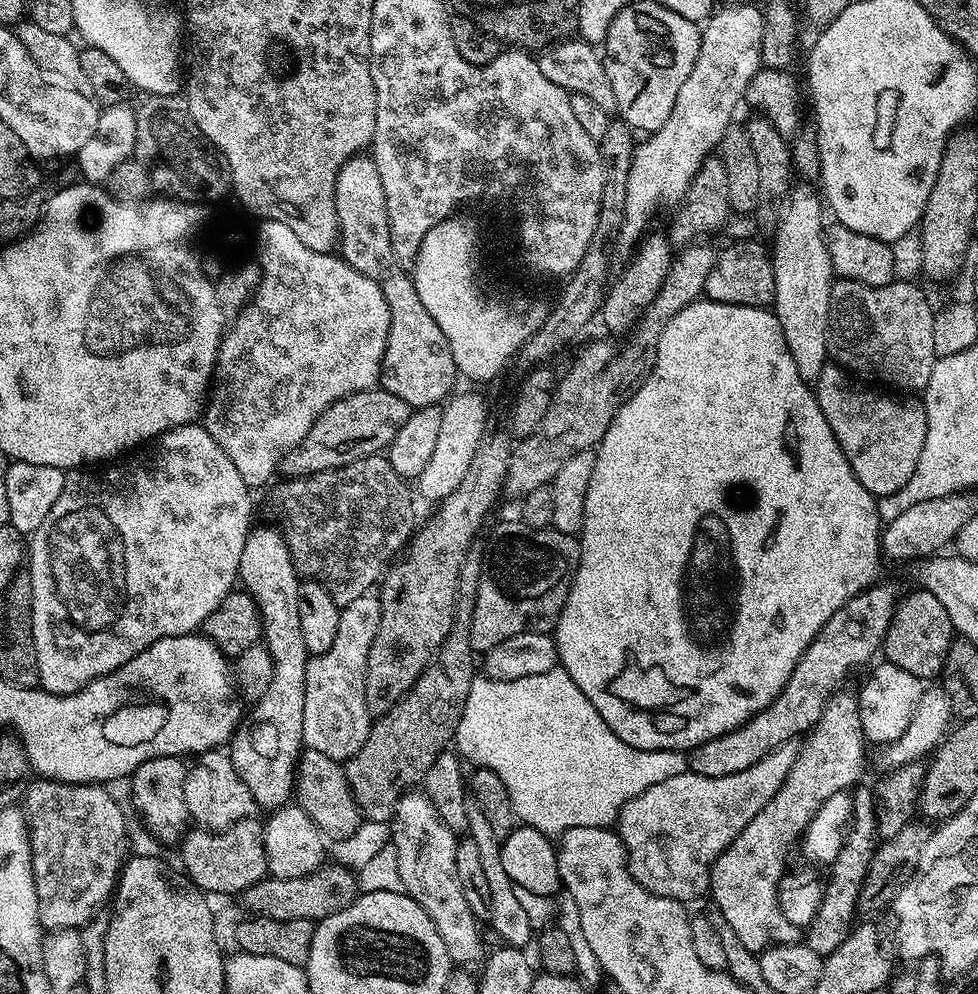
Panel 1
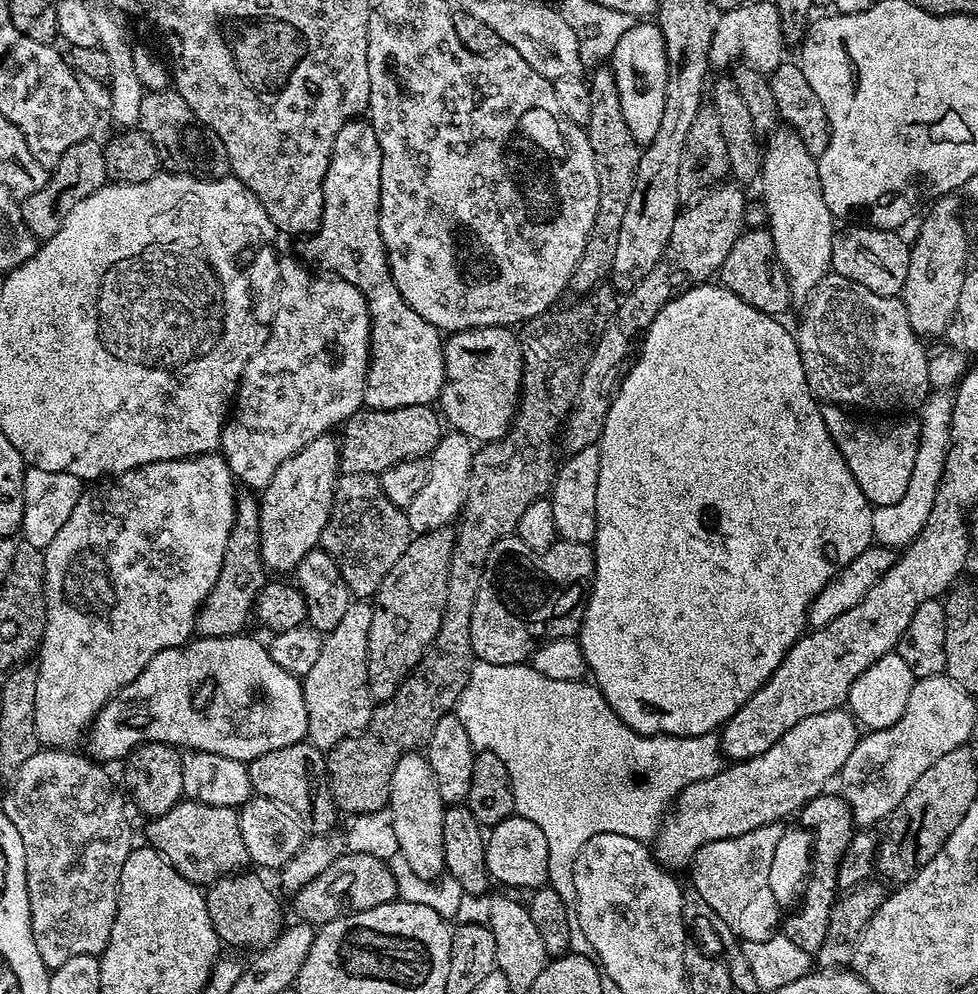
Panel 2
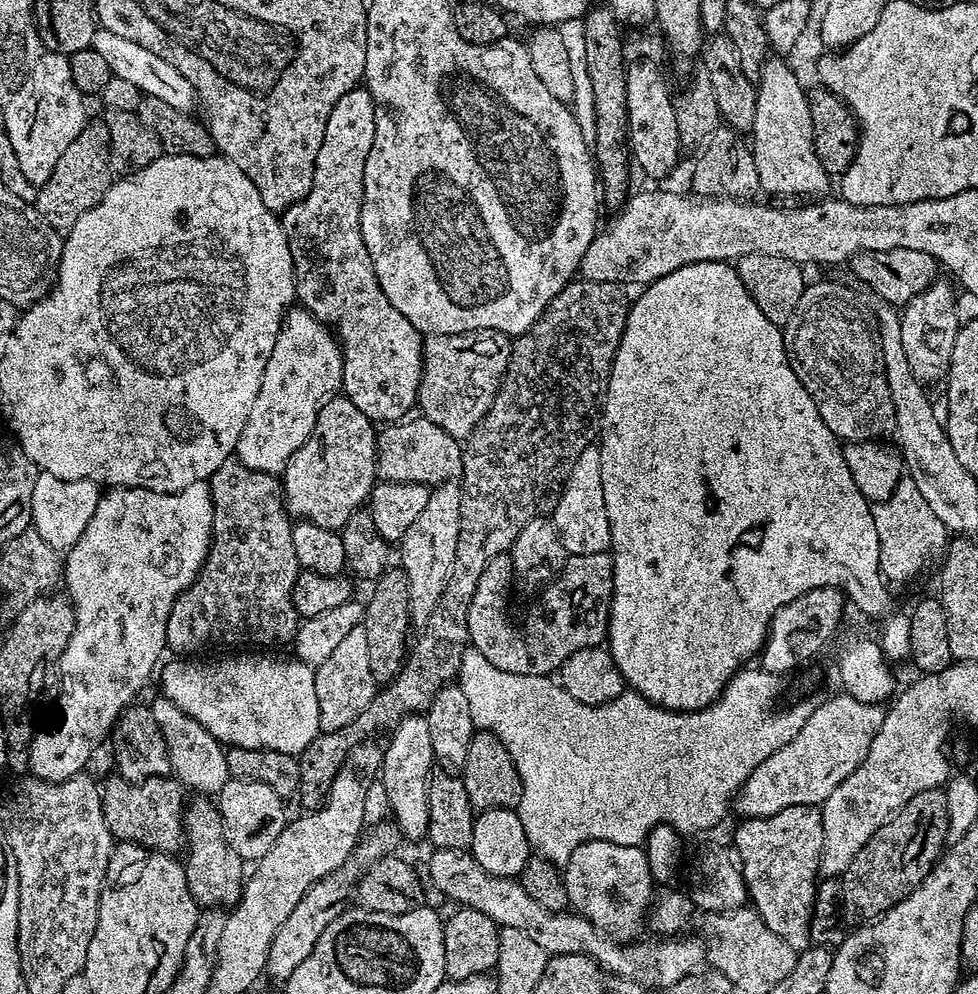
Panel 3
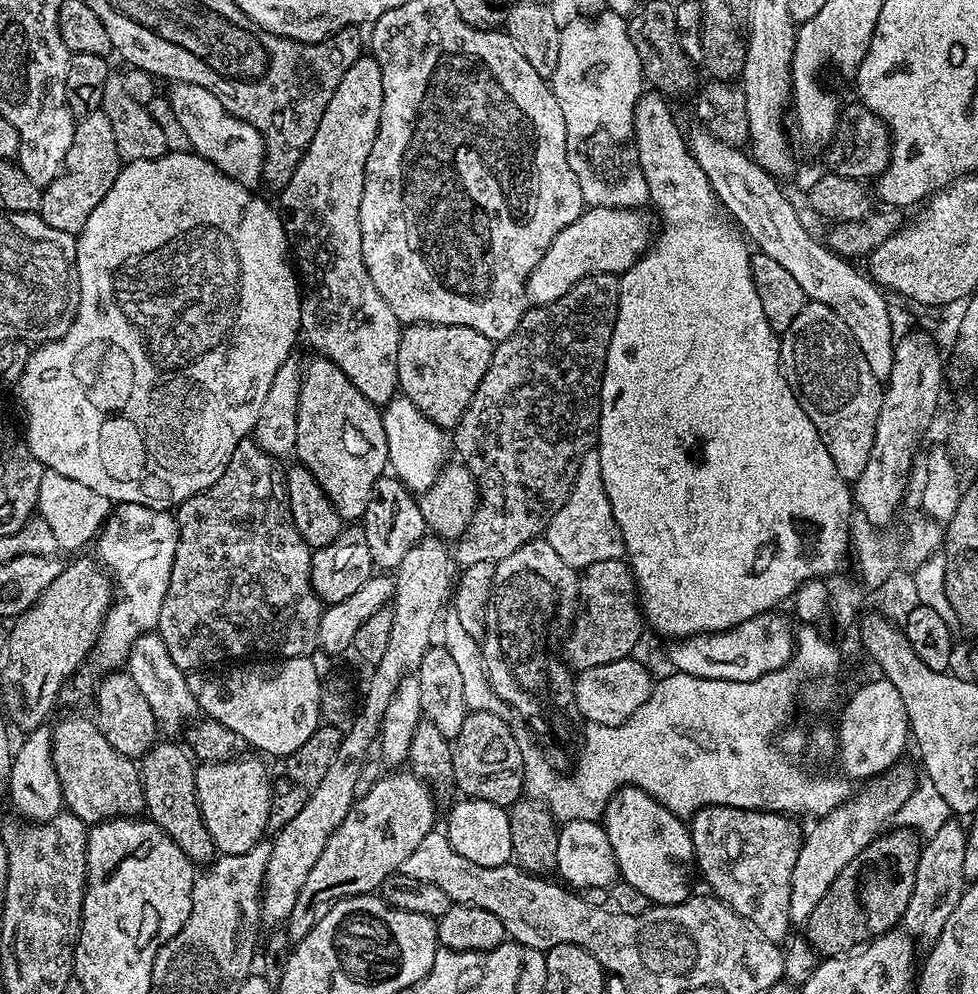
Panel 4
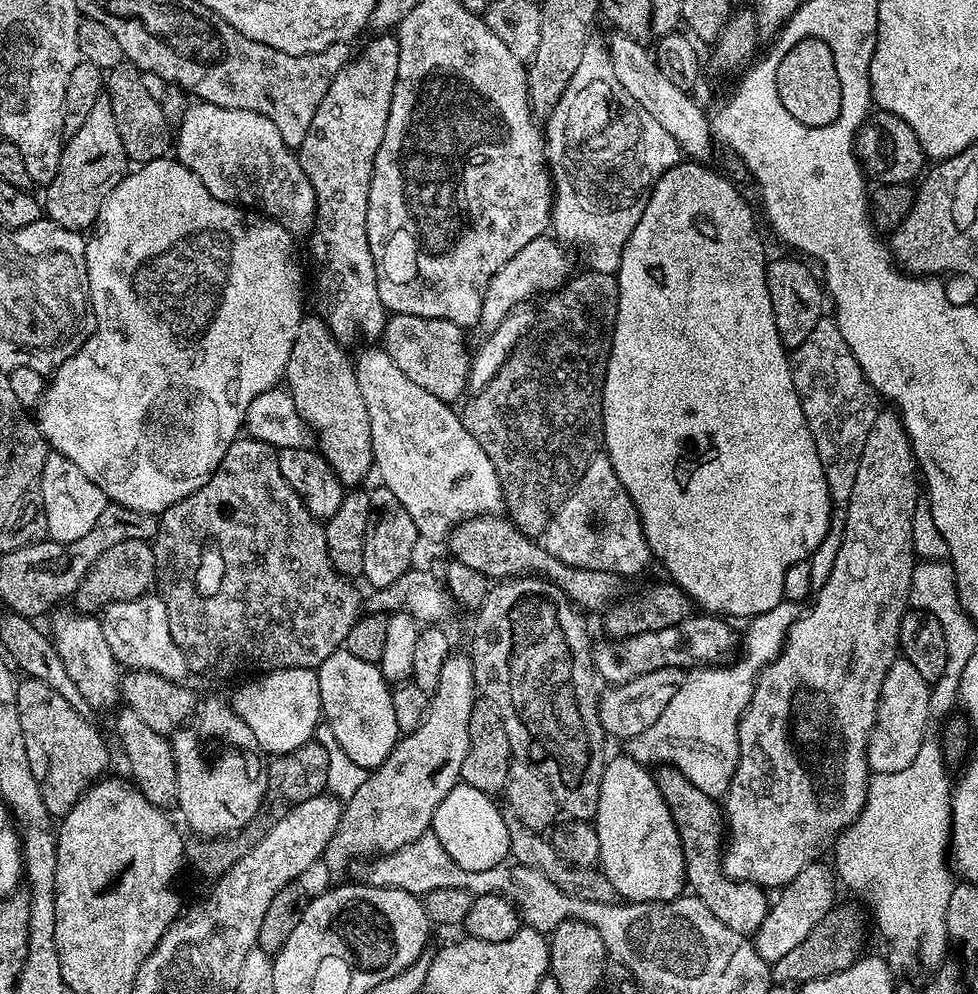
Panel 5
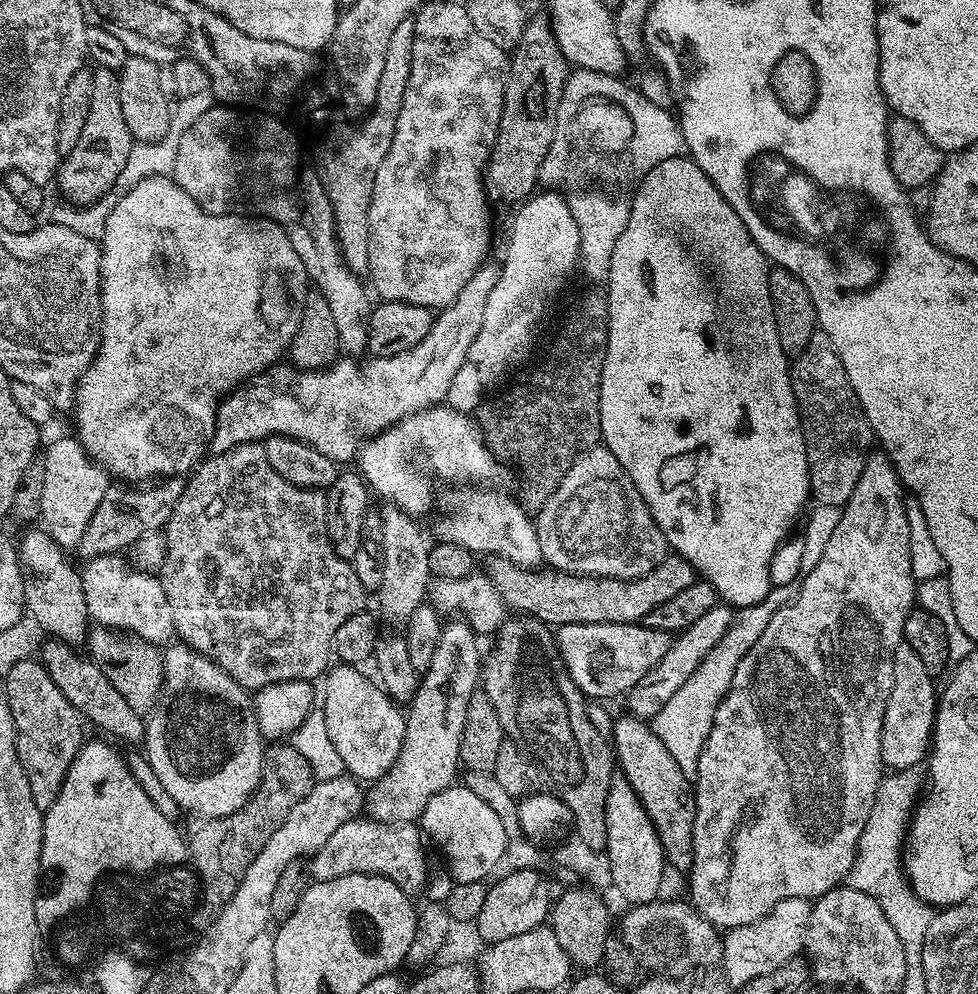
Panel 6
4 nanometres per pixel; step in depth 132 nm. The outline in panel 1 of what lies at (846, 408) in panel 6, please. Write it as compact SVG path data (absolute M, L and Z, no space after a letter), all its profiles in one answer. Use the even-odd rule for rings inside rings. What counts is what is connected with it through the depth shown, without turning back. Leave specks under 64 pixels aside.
M837 279L830 290L828 351L835 363L857 377L881 380L892 388L901 388L904 394L920 394L926 382L930 382L930 370L934 370L938 358L933 343L934 320L934 308L928 305L923 290L916 284L893 282L886 286L866 286L857 280Z

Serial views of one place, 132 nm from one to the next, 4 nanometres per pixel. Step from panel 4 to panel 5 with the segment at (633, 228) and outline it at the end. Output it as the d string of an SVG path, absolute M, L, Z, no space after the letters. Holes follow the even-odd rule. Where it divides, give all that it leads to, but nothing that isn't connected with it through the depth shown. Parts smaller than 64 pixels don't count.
M548 234L534 238L534 242L522 246L522 250L518 250L518 254L514 254L514 258L510 258L510 262L506 262L506 266L502 266L490 278L484 291L484 301L480 311L481 321L485 325L488 323L488 326L495 326L509 315L508 311L515 304L530 299L535 292L548 294L559 289L570 276L568 256L564 250L566 250L565 245Z

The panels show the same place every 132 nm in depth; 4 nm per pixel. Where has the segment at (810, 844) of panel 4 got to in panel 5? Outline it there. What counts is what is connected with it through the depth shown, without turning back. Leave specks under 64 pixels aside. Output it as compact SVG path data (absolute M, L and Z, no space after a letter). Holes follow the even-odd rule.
M824 862L807 864L783 888L779 889L780 896L771 901L766 918L762 922L760 929L754 933L754 943L758 954L762 959L774 962L778 958L783 958L789 950L794 950L818 926L818 922L823 916L828 915L834 907L832 899L836 896L837 885L834 883L834 872L828 868ZM833 884L833 885L832 885Z

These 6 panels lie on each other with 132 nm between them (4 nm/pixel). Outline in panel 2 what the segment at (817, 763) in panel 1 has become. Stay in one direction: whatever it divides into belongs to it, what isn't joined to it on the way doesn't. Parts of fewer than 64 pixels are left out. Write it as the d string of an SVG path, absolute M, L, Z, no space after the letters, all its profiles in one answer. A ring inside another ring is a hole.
M780 822L758 826L758 830L750 830L750 834L710 842L694 854L690 887L702 894L703 901L722 918L725 928L776 930L781 927L782 909L770 891L770 861L774 859L774 850L785 829Z

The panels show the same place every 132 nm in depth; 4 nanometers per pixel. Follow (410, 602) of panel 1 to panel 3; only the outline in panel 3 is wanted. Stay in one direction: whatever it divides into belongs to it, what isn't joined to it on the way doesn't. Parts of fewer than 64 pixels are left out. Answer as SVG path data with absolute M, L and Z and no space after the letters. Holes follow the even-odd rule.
M385 571L384 575L375 581L376 589L372 597L363 605L362 626L366 630L366 643L370 654L370 674L374 674L377 685L383 686L394 679L404 665L406 653L410 648L408 628L413 627L408 609L408 583L403 571Z

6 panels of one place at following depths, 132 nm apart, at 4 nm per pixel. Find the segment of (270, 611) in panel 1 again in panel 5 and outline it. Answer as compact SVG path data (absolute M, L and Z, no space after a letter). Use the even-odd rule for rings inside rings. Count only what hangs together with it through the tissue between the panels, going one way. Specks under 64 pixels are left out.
M319 314L305 315L298 326L298 334L294 338L294 346L290 350L290 362L286 362L284 380L286 390L292 396L294 406L300 417L314 433L318 450L332 467L332 473L345 486L360 486L373 471L372 439L370 438L370 414L366 414L366 401L362 399L362 390L358 390L358 378L354 360L344 353L345 345L333 336L326 322Z

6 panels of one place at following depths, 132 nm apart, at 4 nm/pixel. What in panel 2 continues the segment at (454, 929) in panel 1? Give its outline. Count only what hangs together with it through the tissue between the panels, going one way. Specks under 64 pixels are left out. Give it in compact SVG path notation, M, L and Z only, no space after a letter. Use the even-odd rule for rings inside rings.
M419 751L407 752L398 762L398 766L394 766L388 808L393 820L394 833L398 838L399 851L406 856L408 870L431 881L435 881L444 872L442 818L445 807L432 777L427 755Z

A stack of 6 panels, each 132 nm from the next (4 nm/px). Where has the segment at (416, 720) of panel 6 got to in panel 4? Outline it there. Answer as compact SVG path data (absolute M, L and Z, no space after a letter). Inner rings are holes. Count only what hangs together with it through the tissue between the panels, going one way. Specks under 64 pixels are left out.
M392 770L381 776L374 786L357 799L352 805L350 814L342 820L342 826L330 834L330 842L326 842L326 850L318 862L314 862L314 870L306 874L306 882L302 882L302 890L298 890L298 898L294 901L294 910L290 910L286 921L286 931L292 942L306 938L322 918L340 900L351 896L366 896L375 893L380 883L388 876L397 875L406 858L414 854L414 850L422 843L422 838L434 830L432 824L436 820L436 804L432 801L433 789L421 777L411 770Z

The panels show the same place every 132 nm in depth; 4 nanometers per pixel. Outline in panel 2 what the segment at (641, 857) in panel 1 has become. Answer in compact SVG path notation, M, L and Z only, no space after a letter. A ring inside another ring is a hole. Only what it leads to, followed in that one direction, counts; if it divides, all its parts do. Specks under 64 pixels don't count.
M843 707L830 710L826 714L810 714L810 718L802 718L798 726L786 730L786 734L782 734L782 738L778 738L778 742L774 742L774 746L766 750L766 754L758 754L758 758L729 763L721 767L718 774L686 786L669 807L664 819L660 821L660 829L656 831L654 857L657 864L667 870L687 869L694 854L702 846L718 842L722 838L738 838L738 834L750 834L750 830L758 830L758 826L783 821L785 819L783 816L788 816L791 812L792 815L799 813L809 800L821 795L827 789L824 787L831 780L833 783L839 777L846 758L850 758L850 750L854 750L861 735L861 729L852 713Z

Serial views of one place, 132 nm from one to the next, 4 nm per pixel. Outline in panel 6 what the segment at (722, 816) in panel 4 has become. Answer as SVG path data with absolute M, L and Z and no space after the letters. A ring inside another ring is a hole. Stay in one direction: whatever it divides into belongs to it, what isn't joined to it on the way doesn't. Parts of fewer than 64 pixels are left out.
M624 714L621 720L617 719L612 725L610 740L619 771L633 788L657 832L665 861L671 867L673 864L680 874L687 873L692 866L692 831L696 813L696 798L689 776L680 769L678 762L674 762L670 750L662 746L658 734L636 716Z

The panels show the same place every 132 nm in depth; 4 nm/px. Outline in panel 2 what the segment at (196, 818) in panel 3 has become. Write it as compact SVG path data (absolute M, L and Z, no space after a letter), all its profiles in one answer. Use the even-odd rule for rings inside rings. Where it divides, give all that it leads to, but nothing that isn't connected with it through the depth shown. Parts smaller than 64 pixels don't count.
M239 875L223 876L213 884L207 885L204 901L210 914L210 922L218 934L221 945L232 948L252 948L259 950L274 942L280 931L286 926L286 919L280 913L280 904L268 892L252 888L249 892L240 892Z

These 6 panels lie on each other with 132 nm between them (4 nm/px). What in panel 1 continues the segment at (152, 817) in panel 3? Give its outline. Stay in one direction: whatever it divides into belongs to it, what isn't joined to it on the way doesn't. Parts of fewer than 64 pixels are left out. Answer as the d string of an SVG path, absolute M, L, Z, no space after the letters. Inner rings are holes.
M256 818L239 820L231 824L229 828L219 830L199 826L193 827L180 841L178 851L180 851L180 860L184 863L185 869L183 868L183 871L189 881L205 894L217 892L220 896L233 895L232 897L235 897L269 875L268 863L266 862L266 846L264 845L264 825L259 819L256 821Z

